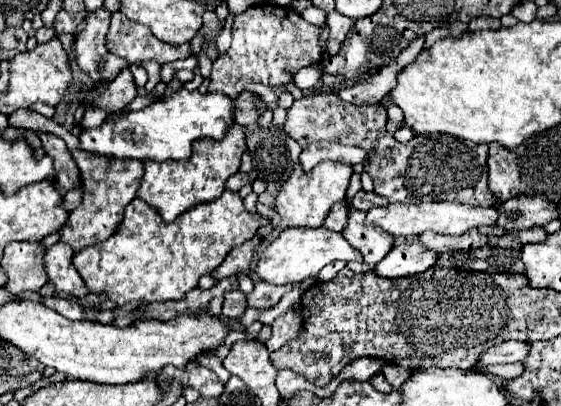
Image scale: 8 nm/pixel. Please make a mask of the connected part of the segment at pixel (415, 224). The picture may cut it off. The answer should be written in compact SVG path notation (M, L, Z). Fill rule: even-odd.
M434 202L434 204L388 204L388 206L374 206L366 214L366 224L380 226L384 232L392 236L418 236L426 230L432 230L436 234L452 234L460 236L472 228L480 226L492 226L498 218L498 212L494 208L476 208L456 202Z

